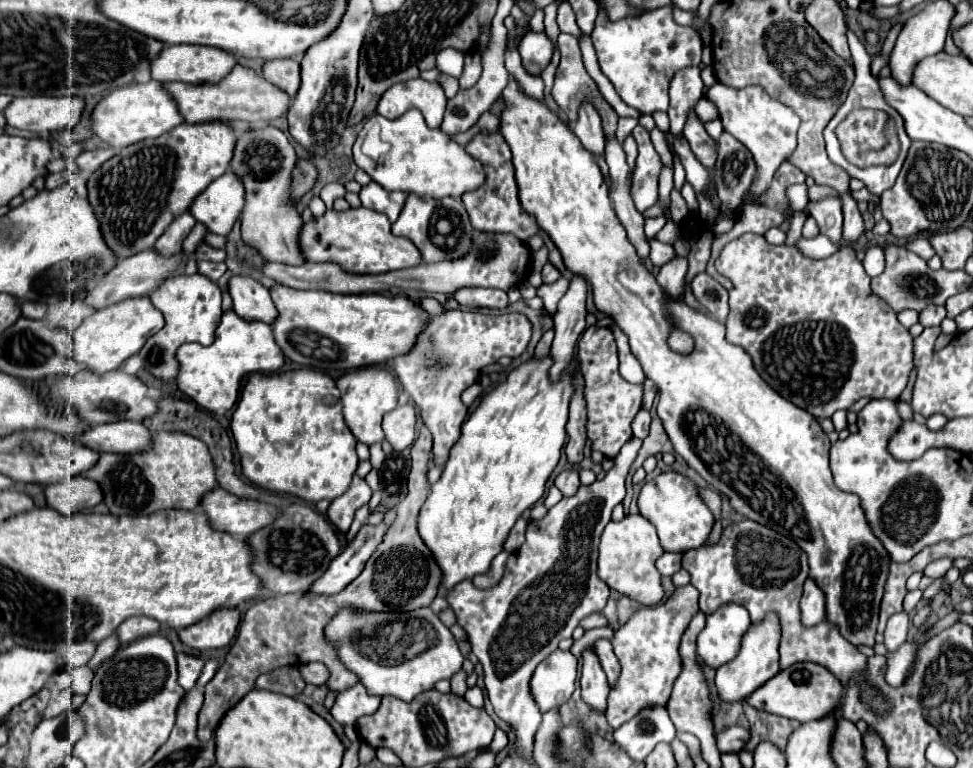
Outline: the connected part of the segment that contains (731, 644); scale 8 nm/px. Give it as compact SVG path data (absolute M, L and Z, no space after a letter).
M720 605L718 611L706 617L706 627L698 635L698 655L708 667L720 667L736 657L740 639L750 625L750 615L744 605Z

